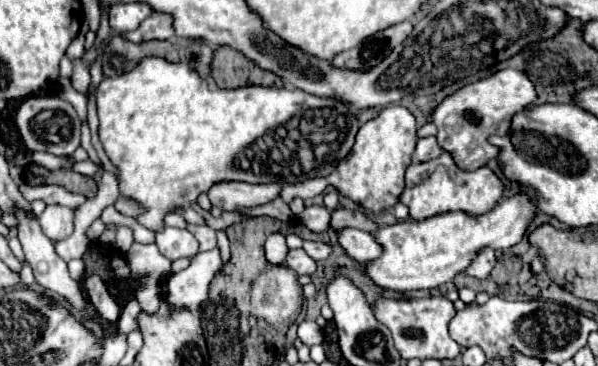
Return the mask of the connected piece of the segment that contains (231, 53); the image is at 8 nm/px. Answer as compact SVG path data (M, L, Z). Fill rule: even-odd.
M219 46L215 50L215 60L211 62L211 76L217 86L245 86L245 84L263 84L263 86L281 86L281 78L269 70L263 70L245 54L231 46Z

